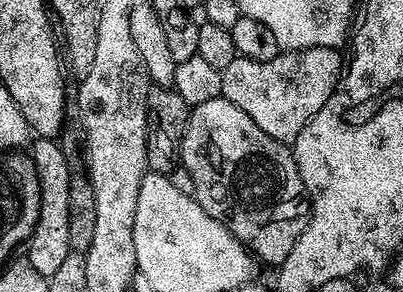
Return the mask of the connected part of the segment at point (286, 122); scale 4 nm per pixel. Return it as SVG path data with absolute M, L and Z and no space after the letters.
M313 47L303 51L282 51L276 57L272 57L272 61L252 61L236 57L232 65L228 65L221 72L221 98L232 101L232 105L244 109L244 113L248 113L248 117L252 117L252 121L256 121L256 125L260 125L260 129L268 133L268 137L287 145L293 144L300 129L304 129L304 125L308 125L308 121L316 117L320 109L324 109L328 97L332 97L332 93L338 87L344 74L342 53L336 47Z

